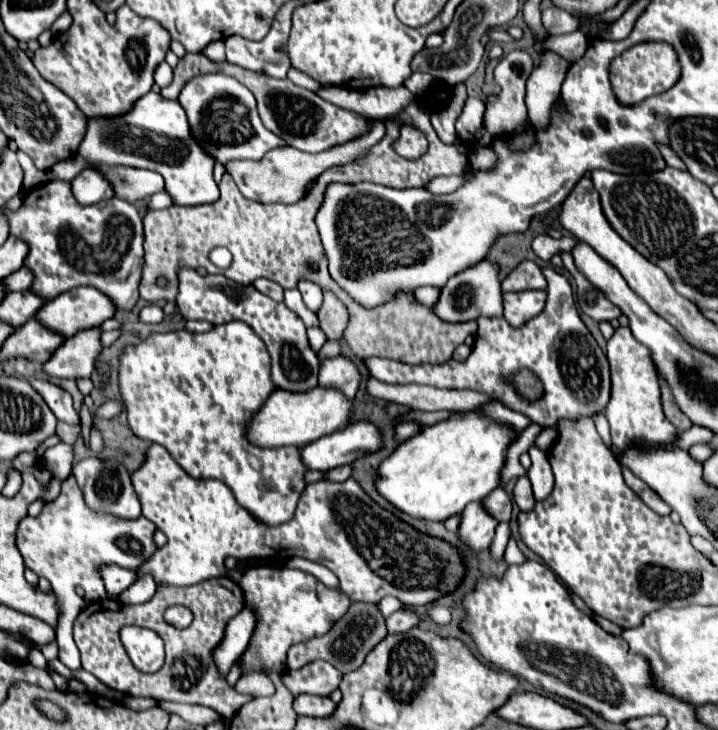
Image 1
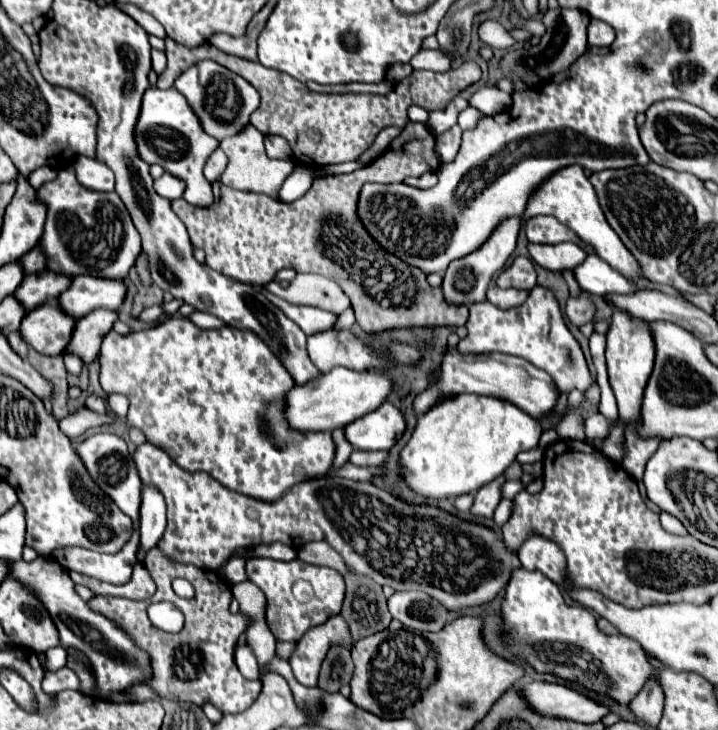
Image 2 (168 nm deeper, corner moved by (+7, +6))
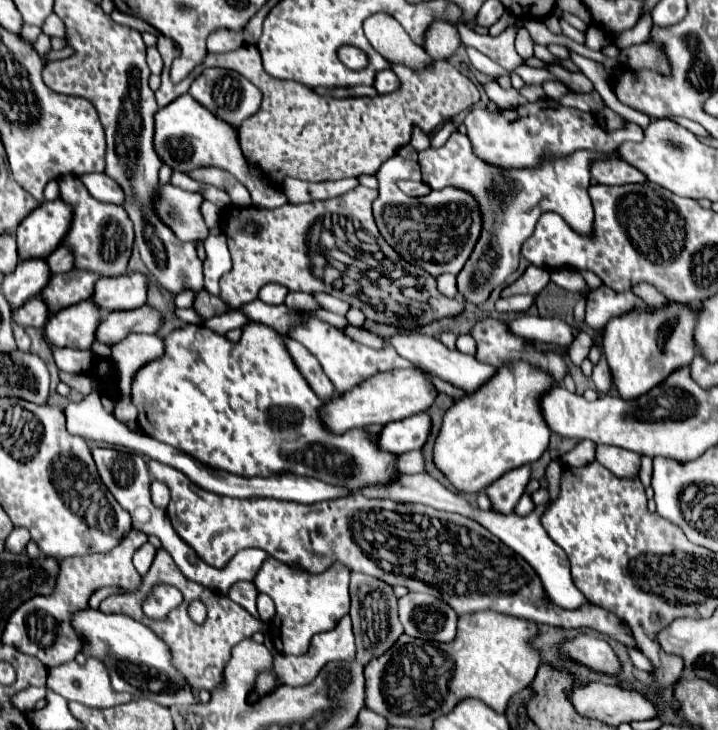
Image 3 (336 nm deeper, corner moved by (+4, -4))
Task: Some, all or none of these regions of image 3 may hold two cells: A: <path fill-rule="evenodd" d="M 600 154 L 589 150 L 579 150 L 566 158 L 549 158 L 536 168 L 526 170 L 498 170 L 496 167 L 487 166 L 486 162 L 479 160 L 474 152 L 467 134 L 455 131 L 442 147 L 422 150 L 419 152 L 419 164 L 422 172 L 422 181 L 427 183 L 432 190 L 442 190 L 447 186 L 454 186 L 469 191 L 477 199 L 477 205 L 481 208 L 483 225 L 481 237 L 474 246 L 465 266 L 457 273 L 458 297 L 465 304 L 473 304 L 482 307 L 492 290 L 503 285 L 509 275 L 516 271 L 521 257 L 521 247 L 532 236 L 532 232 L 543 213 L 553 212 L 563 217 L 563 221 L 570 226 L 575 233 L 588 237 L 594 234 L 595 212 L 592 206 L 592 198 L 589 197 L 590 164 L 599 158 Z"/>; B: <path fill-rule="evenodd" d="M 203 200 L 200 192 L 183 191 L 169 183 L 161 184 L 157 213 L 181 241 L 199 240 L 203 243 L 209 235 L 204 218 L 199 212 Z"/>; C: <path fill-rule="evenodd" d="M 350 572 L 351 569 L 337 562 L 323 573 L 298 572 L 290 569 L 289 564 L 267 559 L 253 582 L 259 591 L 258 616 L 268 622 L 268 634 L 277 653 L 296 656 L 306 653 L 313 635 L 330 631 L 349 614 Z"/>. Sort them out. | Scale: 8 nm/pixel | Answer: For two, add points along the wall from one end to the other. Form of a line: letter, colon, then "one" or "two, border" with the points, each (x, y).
A: one
B: one
C: two, border (259, 593), (264, 592), (273, 602), (274, 614), (269, 622)

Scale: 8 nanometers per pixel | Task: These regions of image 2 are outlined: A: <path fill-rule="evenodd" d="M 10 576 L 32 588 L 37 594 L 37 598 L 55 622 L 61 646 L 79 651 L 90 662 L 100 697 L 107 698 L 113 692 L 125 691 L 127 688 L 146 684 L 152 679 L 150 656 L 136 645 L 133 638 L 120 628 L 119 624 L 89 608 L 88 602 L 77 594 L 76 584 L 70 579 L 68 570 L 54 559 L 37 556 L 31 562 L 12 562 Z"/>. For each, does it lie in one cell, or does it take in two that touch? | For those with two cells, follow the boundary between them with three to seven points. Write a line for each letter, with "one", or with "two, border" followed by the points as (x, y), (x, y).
A: one

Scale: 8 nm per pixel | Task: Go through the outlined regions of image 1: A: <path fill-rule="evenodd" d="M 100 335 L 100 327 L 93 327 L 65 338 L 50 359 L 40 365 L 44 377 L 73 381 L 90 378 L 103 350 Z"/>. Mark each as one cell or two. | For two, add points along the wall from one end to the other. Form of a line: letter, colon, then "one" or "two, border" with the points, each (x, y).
A: one

